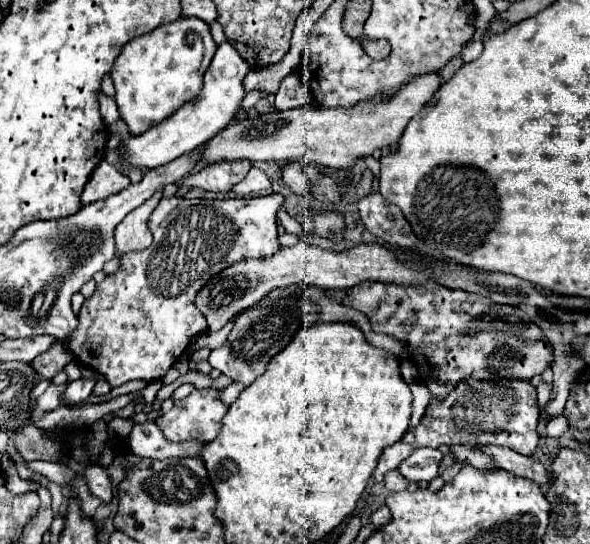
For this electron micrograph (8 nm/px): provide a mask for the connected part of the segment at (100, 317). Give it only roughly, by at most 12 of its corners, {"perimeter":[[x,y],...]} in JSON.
{"perimeter":[[282,193],[170,197],[66,341],[112,387],[208,331],[226,267],[280,249]]}

